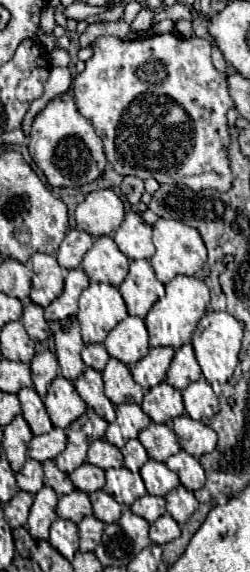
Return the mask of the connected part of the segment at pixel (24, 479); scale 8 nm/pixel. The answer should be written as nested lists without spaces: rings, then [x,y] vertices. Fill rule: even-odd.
[[[27,460],[25,466],[17,472],[17,484],[21,490],[37,494],[43,486],[43,468],[37,460]]]

